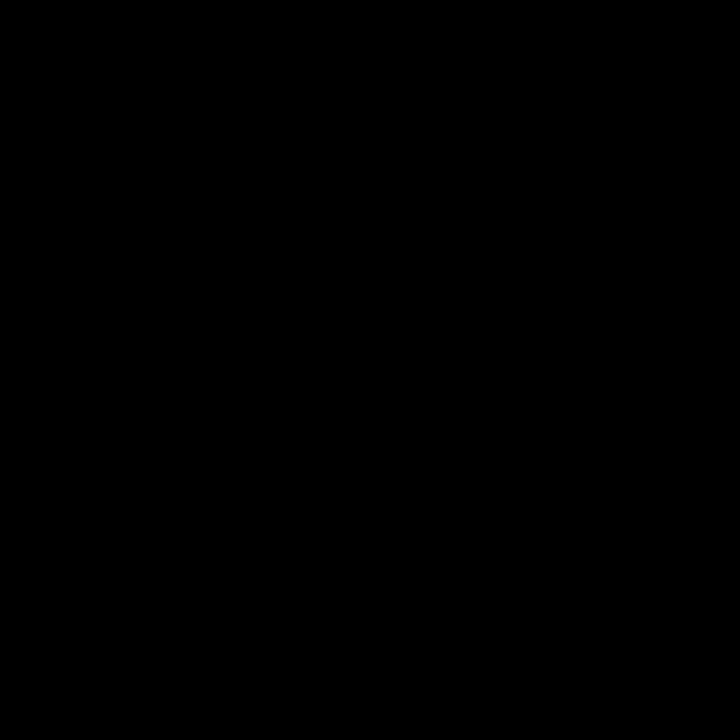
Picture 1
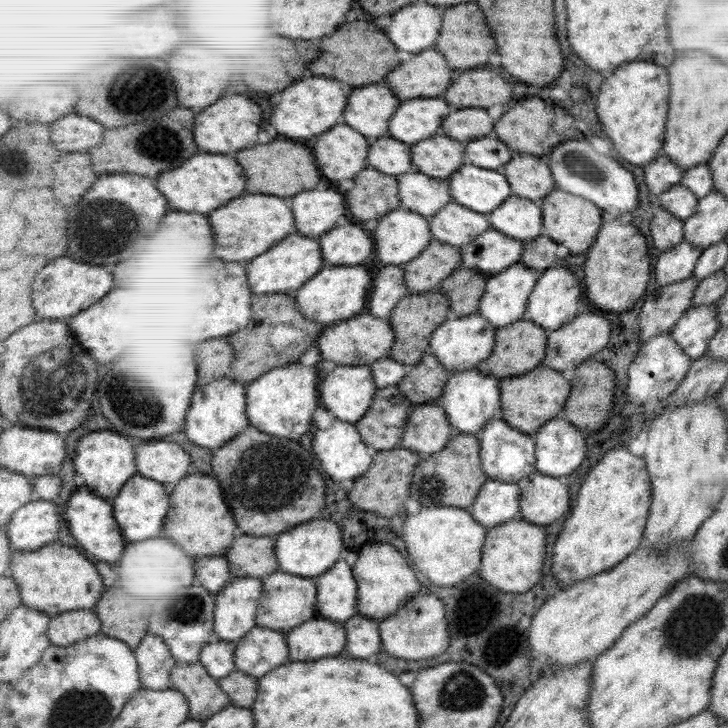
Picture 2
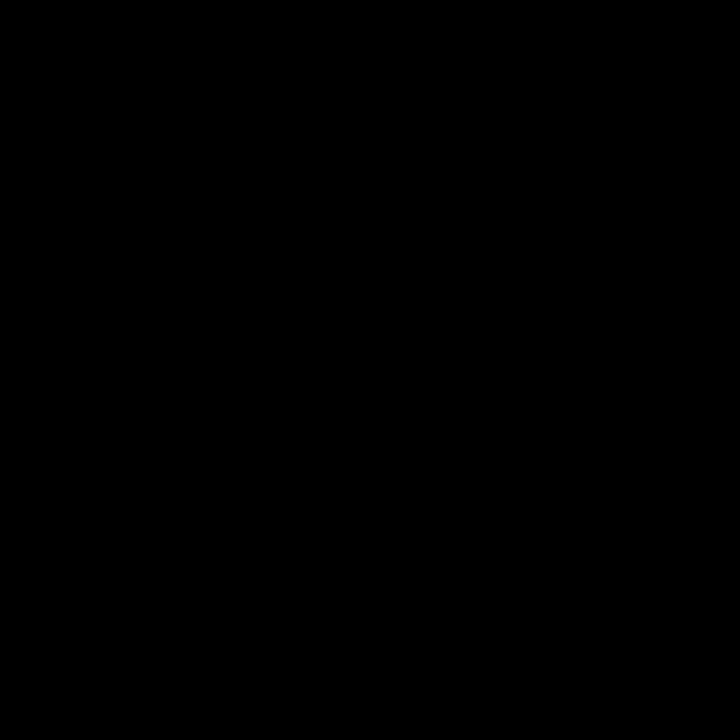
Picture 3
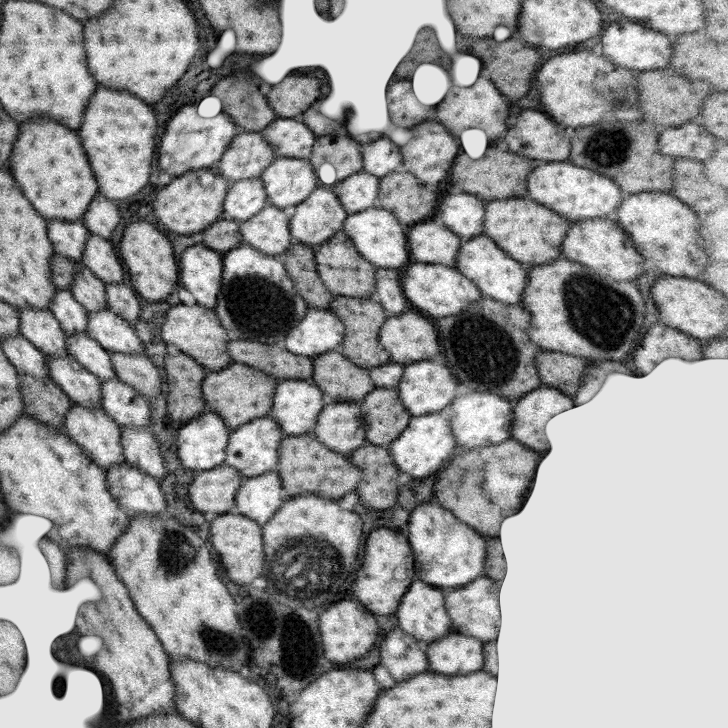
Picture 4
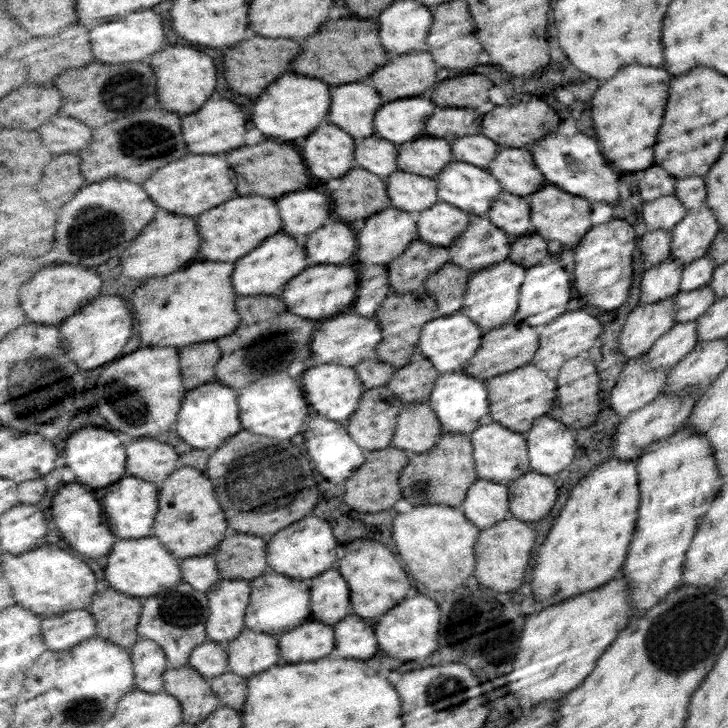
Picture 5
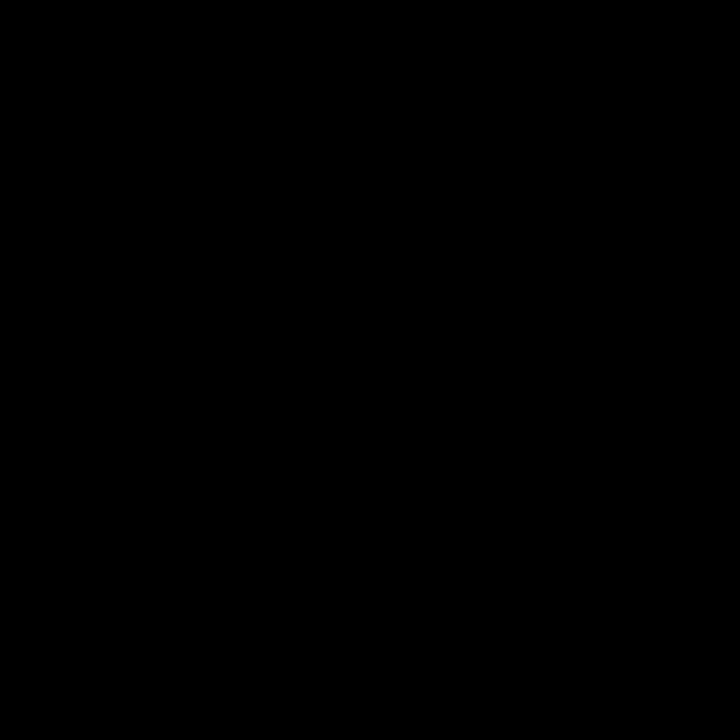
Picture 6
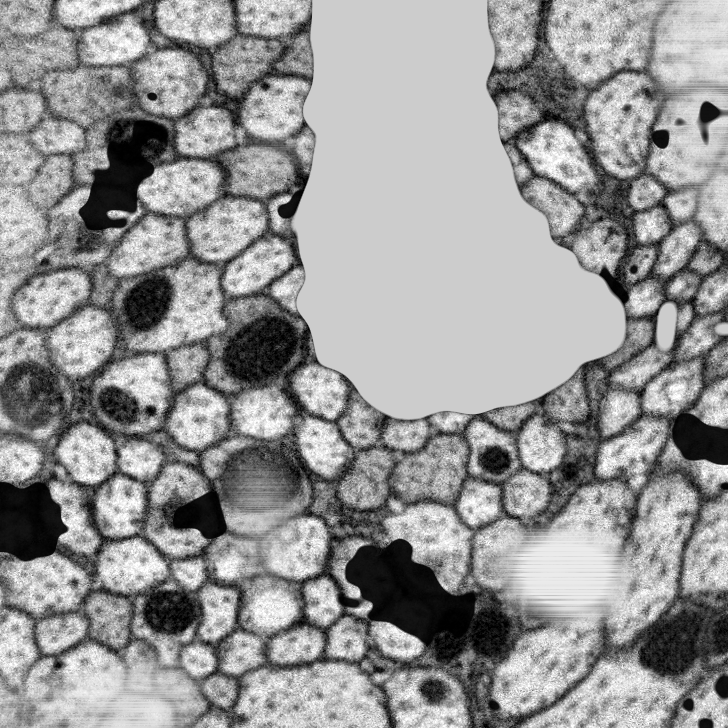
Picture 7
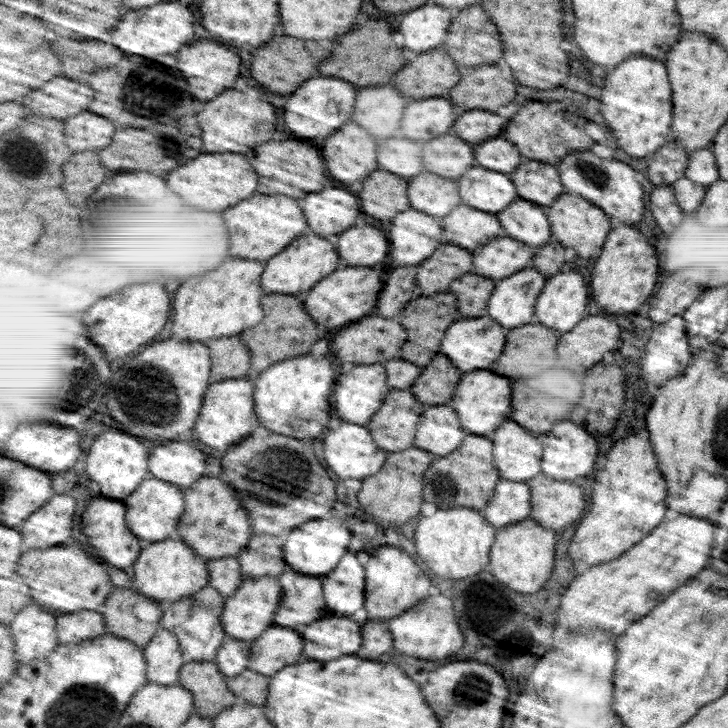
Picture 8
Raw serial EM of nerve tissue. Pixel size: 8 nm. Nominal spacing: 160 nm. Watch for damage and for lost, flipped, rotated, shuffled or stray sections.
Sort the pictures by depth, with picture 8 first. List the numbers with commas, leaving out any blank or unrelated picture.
8, 2, 5, 7, 4

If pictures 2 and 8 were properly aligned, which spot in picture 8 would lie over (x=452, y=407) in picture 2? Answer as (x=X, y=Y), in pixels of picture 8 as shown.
(x=452, y=407)

